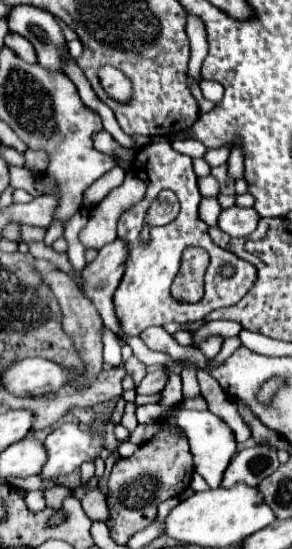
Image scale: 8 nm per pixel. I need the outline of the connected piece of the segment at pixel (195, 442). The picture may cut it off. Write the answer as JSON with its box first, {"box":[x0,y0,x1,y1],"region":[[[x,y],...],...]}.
{"box":[136,403,236,489],"region":[[[180,403],[178,405],[136,405],[136,421],[140,425],[150,425],[150,423],[166,423],[174,419],[178,427],[182,427],[188,433],[188,442],[193,455],[194,471],[204,477],[210,489],[218,489],[224,469],[228,467],[230,459],[236,453],[236,439],[232,429],[222,423],[216,415],[210,411],[194,411],[194,409],[184,409]]]}

